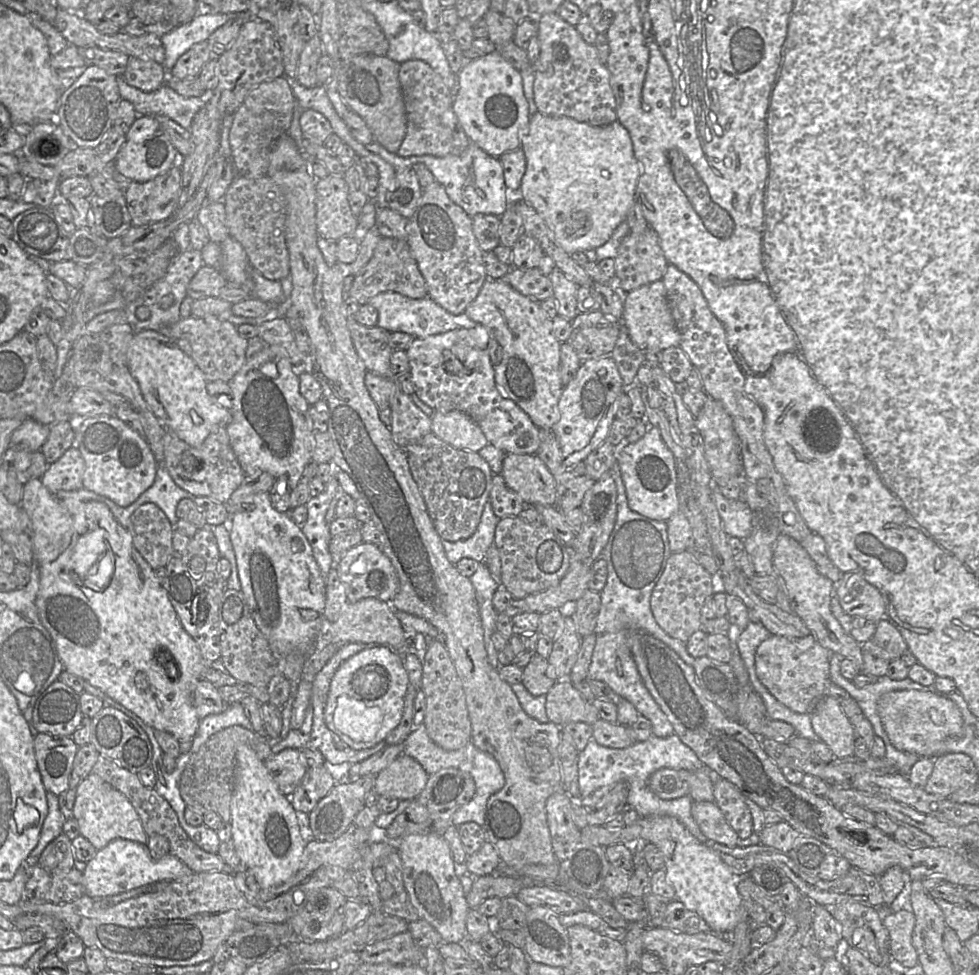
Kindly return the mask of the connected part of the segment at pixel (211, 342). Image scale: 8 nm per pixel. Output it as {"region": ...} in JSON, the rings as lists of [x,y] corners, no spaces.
{"region":[[[192,315],[181,318],[176,323],[159,331],[166,337],[177,340],[187,339],[191,346],[191,358],[203,372],[206,381],[222,380],[228,382],[243,366],[247,356],[248,339],[237,331],[237,326],[227,320],[210,315],[196,318]]]}

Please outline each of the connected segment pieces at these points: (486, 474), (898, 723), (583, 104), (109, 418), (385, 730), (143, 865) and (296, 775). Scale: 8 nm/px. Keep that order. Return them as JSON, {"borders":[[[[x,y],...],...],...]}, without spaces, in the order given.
{"borders":[[[[432,431],[404,449],[412,477],[439,536],[449,542],[471,537],[477,529],[492,488],[494,474],[489,464],[478,452],[456,449]]],[[[897,690],[881,695],[877,712],[892,745],[899,751],[921,758],[936,758],[941,754],[941,743],[963,733],[963,717],[957,705],[939,691]]],[[[557,12],[537,17],[539,58],[534,64],[534,102],[542,114],[570,117],[592,126],[617,121],[616,100],[610,85],[610,72],[598,57],[594,44],[588,44]]],[[[115,415],[81,417],[75,445],[85,461],[83,488],[127,507],[153,484],[158,462],[147,440]]],[[[375,646],[353,655],[335,672],[324,709],[327,728],[350,748],[372,748],[395,729],[403,714],[409,677],[402,658],[387,646]]],[[[117,838],[104,848],[97,850],[95,856],[86,863],[83,871],[84,894],[91,898],[103,898],[118,895],[142,886],[153,885],[161,881],[172,881],[191,875],[193,871],[177,857],[166,854],[162,858],[152,859],[146,844]]],[[[287,748],[263,761],[279,791],[290,799],[300,784],[308,766],[301,750]]]]}

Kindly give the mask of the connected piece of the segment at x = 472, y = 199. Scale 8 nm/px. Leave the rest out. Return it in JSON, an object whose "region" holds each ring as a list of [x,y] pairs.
{"region":[[[471,141],[460,155],[446,155],[444,157],[432,155],[400,157],[387,151],[376,142],[367,144],[365,147],[370,152],[383,158],[395,170],[412,168],[413,165],[418,163],[424,164],[431,171],[435,180],[444,187],[448,197],[470,217],[479,213],[500,217],[511,203],[511,195],[514,195],[505,185],[499,157],[488,155]]]}

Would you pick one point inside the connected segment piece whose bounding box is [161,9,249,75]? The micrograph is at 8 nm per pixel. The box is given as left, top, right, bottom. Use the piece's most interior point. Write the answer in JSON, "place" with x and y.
{"place":[176,42]}

